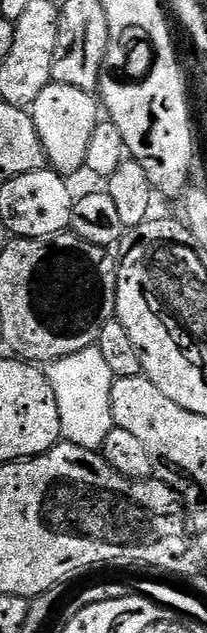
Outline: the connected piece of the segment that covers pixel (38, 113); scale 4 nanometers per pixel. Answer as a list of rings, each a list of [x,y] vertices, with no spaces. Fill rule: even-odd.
[[[53,81],[42,88],[42,93],[38,95],[38,100],[34,100],[30,113],[47,158],[47,165],[65,176],[83,171],[86,148],[90,148],[90,136],[94,136],[96,123],[102,118],[97,99],[87,90],[70,88],[70,84]]]

